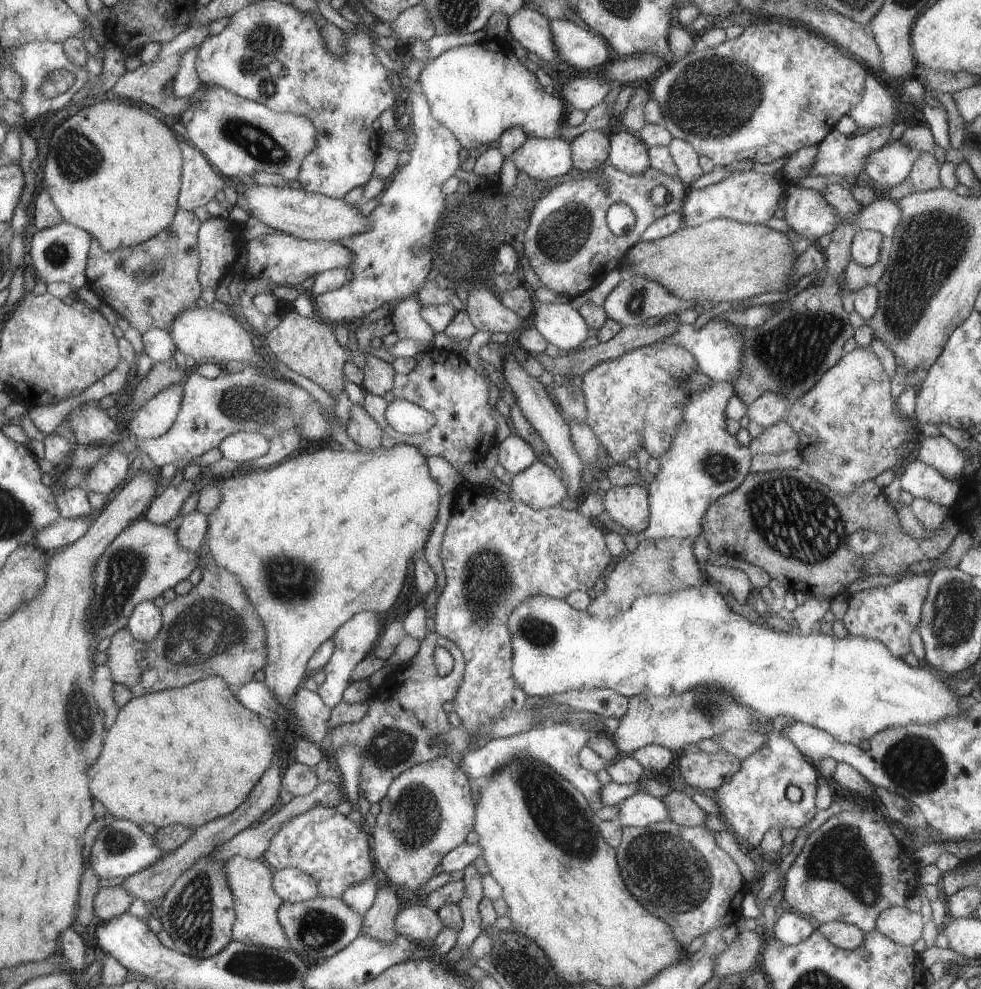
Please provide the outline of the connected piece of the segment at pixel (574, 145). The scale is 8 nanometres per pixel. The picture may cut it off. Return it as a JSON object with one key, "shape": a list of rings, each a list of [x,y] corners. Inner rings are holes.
{"shape":[[[587,130],[570,140],[573,167],[593,172],[608,158],[609,136],[599,130]]]}

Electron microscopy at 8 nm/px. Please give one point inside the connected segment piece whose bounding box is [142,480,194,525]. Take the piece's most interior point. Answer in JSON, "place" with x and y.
{"place":[169,502]}

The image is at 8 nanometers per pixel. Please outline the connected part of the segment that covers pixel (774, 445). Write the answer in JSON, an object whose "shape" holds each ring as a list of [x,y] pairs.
{"shape":[[[784,420],[765,428],[762,434],[751,440],[748,448],[753,449],[755,455],[780,454],[799,448],[799,436]]]}

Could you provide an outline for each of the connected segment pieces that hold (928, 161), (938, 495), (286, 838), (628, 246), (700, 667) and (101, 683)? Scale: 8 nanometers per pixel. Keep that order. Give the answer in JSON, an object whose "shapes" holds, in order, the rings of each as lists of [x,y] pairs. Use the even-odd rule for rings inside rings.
{"shapes":[[[[921,152],[908,178],[899,185],[891,187],[888,192],[889,197],[899,201],[901,198],[915,192],[939,189],[941,187],[940,167],[940,162],[938,162],[933,153]]],[[[916,459],[901,473],[899,481],[905,491],[913,497],[927,498],[951,510],[958,498],[960,484],[947,479],[939,470]]],[[[320,805],[284,823],[281,830],[272,837],[270,846],[262,858],[266,859],[266,862],[276,871],[285,868],[300,869],[312,878],[316,878],[317,888],[320,890],[316,897],[325,899],[342,899],[348,888],[366,881],[371,877],[370,874],[374,872],[374,864],[372,864],[372,870],[370,870],[372,858],[370,858],[366,832],[358,826],[357,822],[353,822],[336,809]]],[[[606,165],[601,176],[596,175],[592,178],[582,180],[566,181],[553,188],[547,195],[535,202],[535,207],[529,218],[526,240],[523,242],[524,254],[528,257],[530,266],[540,278],[543,286],[566,295],[570,300],[584,294],[590,288],[594,288],[596,284],[600,284],[604,280],[604,275],[612,270],[619,268],[622,260],[628,254],[637,242],[640,241],[642,233],[656,220],[670,213],[680,212],[688,194],[688,186],[686,186],[678,176],[671,177],[665,173],[658,172],[654,167],[649,168],[642,174],[625,173],[612,165]],[[656,186],[664,186],[669,192],[669,201],[666,204],[657,205],[652,199],[652,190]],[[616,202],[624,202],[628,204],[635,214],[636,230],[622,237],[614,236],[606,224],[606,210],[616,204]]],[[[712,582],[703,584],[698,588],[679,590],[668,594],[668,596],[658,596],[658,593],[652,593],[652,596],[644,596],[642,600],[637,598],[636,602],[632,604],[632,608],[620,616],[620,620],[616,620],[614,624],[608,626],[608,622],[598,622],[588,612],[578,612],[578,609],[575,609],[565,599],[555,599],[546,595],[533,596],[533,598],[526,599],[514,610],[514,616],[509,616],[509,631],[514,632],[513,675],[518,676],[517,684],[522,684],[522,688],[526,688],[526,692],[530,692],[529,696],[538,696],[538,698],[546,698],[551,694],[562,694],[562,692],[568,692],[568,690],[590,690],[593,688],[612,689],[629,699],[641,695],[645,690],[652,695],[667,697],[686,694],[696,686],[712,684],[723,688],[723,691],[728,691],[740,704],[754,709],[758,716],[763,719],[773,720],[779,716],[790,717],[794,722],[804,723],[829,732],[839,743],[856,746],[862,740],[871,740],[874,734],[888,727],[904,726],[910,723],[938,723],[939,720],[946,717],[959,717],[964,714],[959,704],[961,698],[954,696],[944,686],[947,676],[939,673],[932,674],[932,672],[928,672],[927,666],[912,668],[902,659],[892,656],[888,646],[880,641],[852,635],[848,635],[845,640],[839,639],[836,635],[816,634],[816,632],[811,632],[808,636],[802,636],[798,631],[785,633],[773,629],[765,623],[751,622],[751,619],[748,620],[742,615],[734,613],[730,607],[728,608],[728,604],[724,599],[712,587]]],[[[106,664],[98,665],[92,677],[97,705],[106,713],[106,728],[110,728],[116,722],[120,709],[113,699],[115,682],[112,680],[110,667]]]]}

